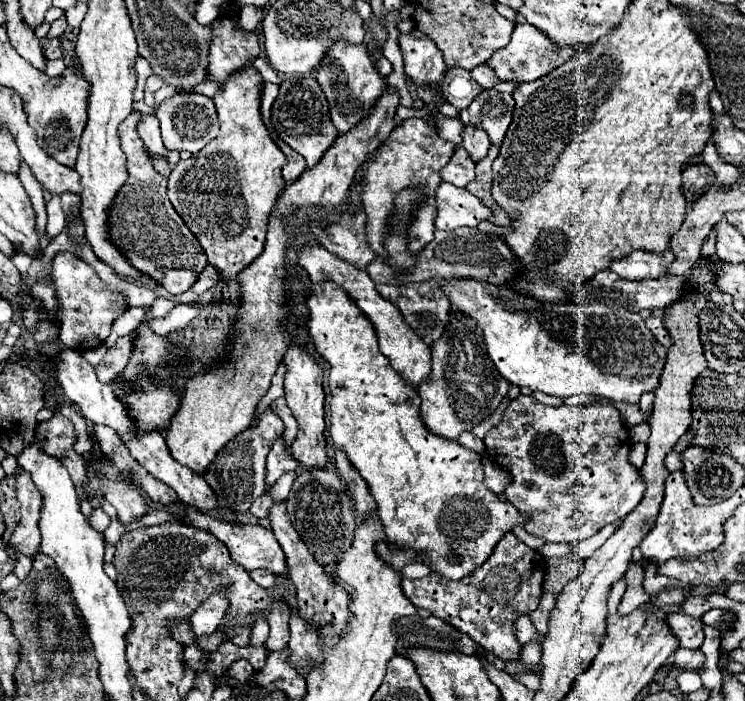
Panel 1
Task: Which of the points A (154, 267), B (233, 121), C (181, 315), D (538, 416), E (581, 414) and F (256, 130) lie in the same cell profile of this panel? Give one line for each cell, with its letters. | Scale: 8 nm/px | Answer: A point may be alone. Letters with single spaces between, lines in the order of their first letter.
A
B F
C
D E

